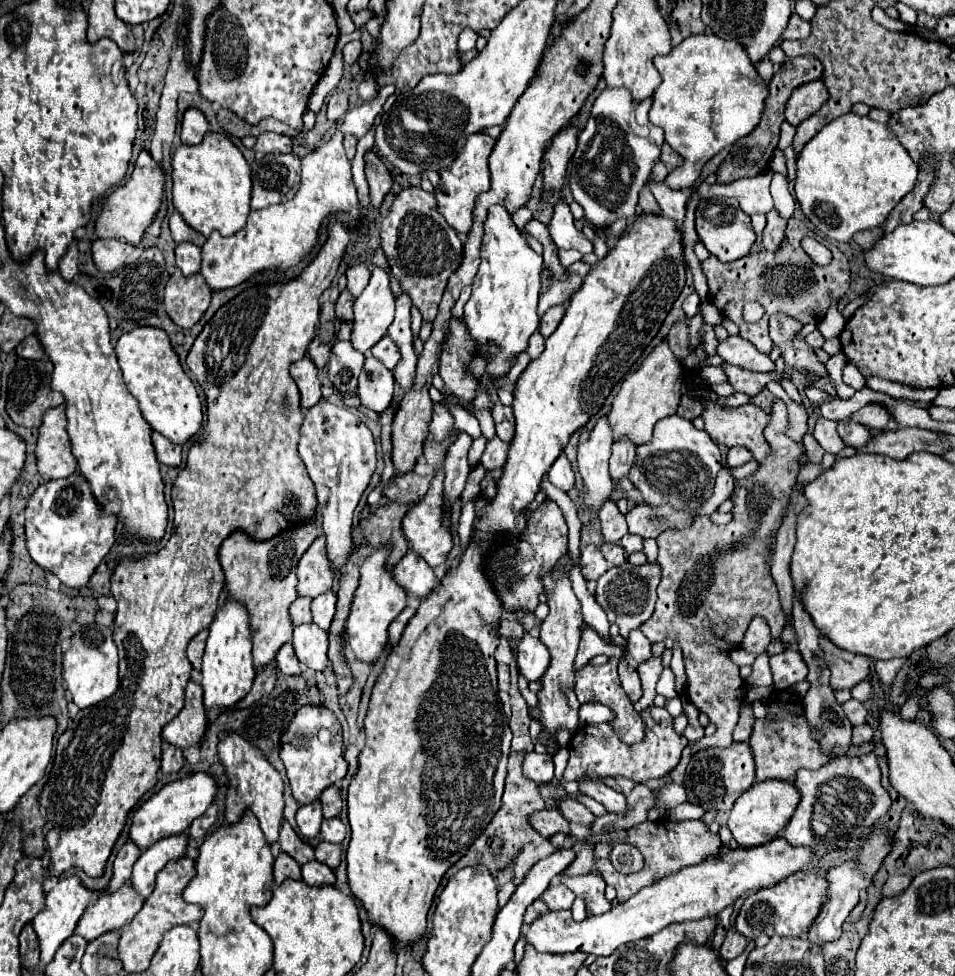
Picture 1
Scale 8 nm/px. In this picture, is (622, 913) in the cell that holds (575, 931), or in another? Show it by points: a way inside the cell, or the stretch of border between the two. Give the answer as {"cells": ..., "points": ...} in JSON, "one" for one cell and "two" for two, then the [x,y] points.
{"cells":"one","points":[[601,926]]}

